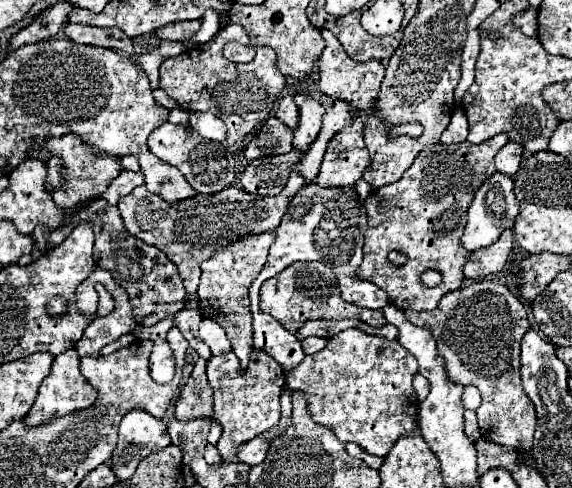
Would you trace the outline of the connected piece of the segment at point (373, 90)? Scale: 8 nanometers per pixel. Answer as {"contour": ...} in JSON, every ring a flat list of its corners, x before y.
{"contour":[[323,29,321,35,325,39,325,49,319,55,319,87,321,87,321,91,331,97,341,97,345,101,353,101,355,115,357,115,357,111,371,111,375,97,377,97,377,89,385,75,383,63,377,59,371,59,365,63,355,61,355,59,347,57,345,49,341,47,341,43,337,41,337,37,331,31]]}

